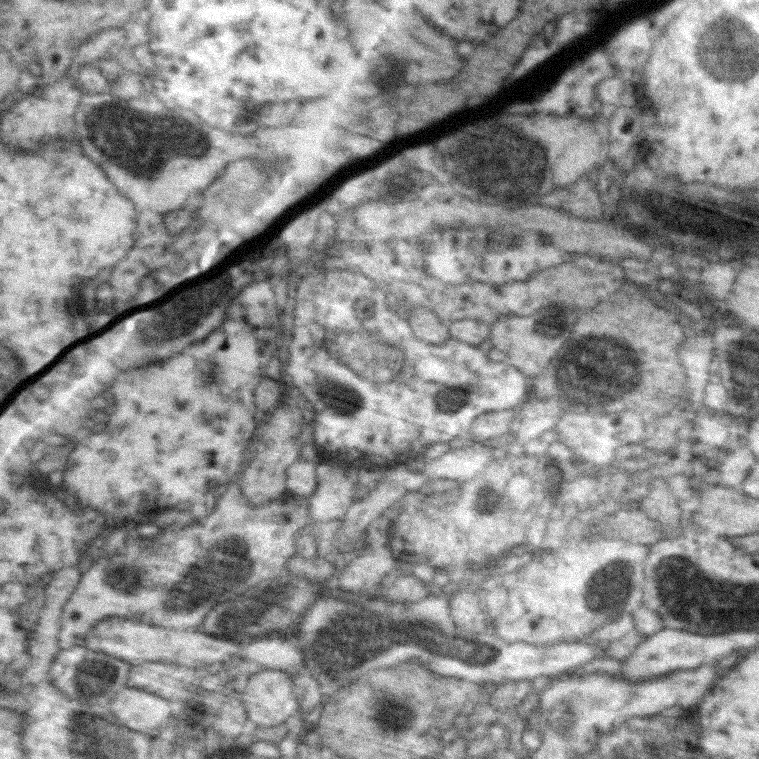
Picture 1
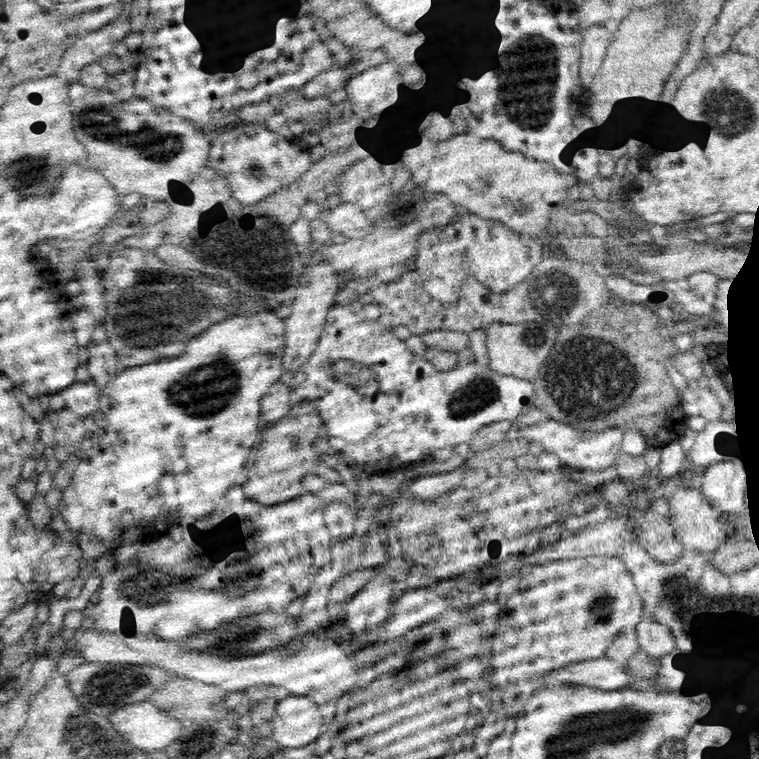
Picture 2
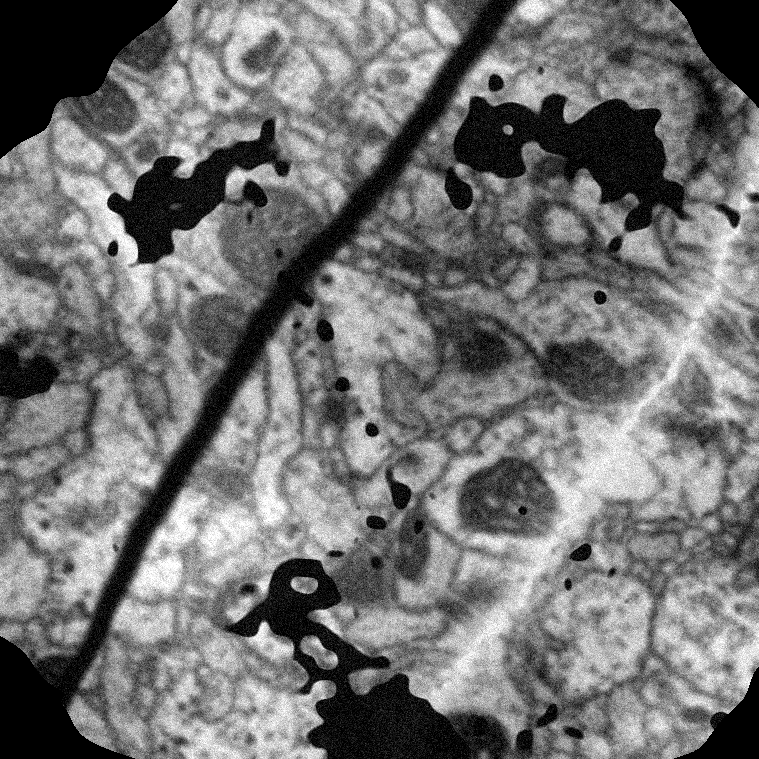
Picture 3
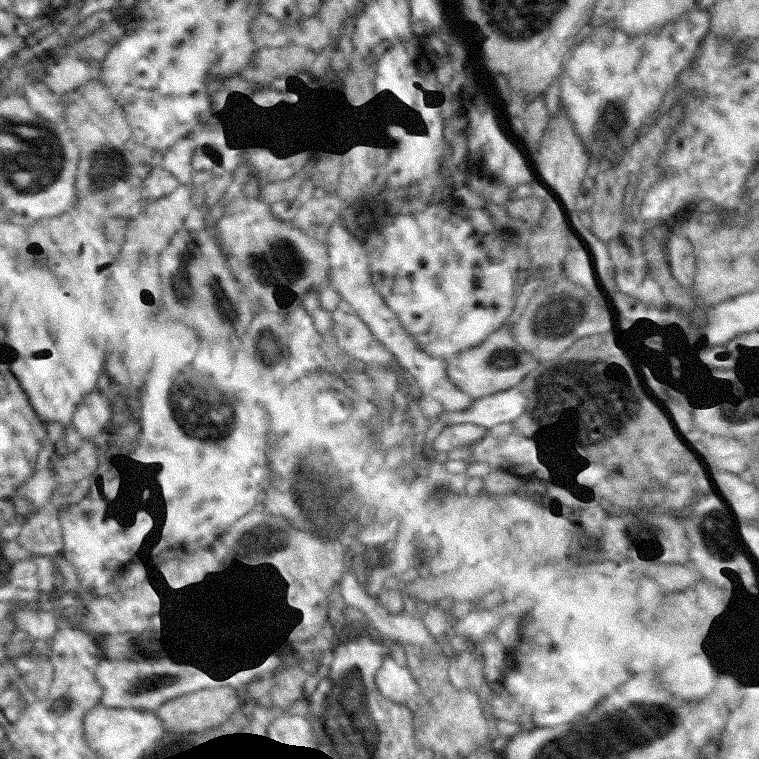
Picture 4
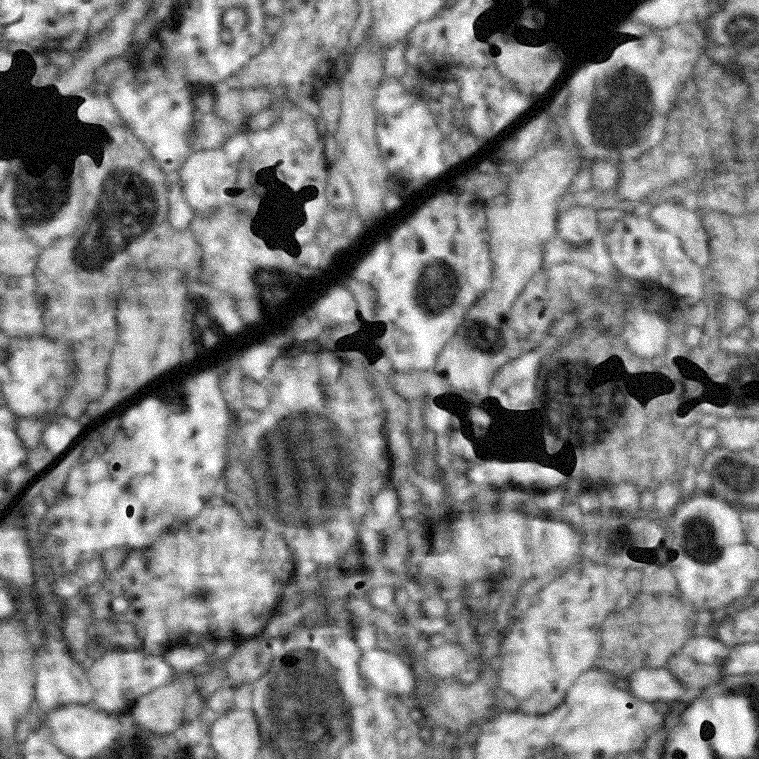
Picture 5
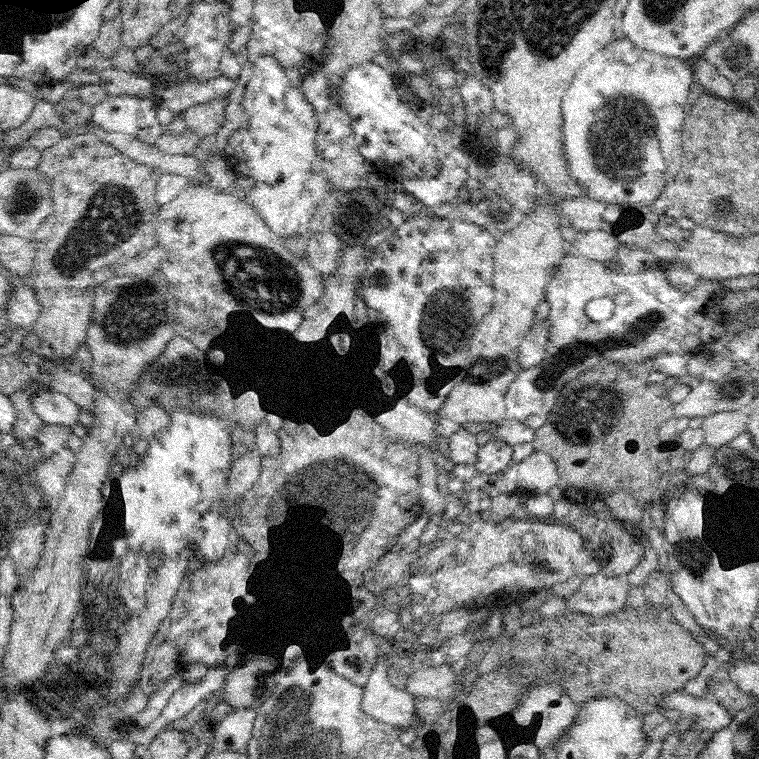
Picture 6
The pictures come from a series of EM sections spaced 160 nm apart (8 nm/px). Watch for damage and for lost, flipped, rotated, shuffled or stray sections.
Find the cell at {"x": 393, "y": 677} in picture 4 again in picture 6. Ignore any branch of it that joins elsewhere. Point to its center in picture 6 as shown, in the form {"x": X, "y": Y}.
{"x": 387, "y": 704}

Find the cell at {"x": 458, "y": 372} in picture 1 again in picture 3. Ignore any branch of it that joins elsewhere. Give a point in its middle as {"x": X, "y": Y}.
{"x": 372, "y": 317}

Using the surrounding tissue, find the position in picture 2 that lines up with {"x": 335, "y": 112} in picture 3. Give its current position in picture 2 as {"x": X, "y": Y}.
{"x": 630, "y": 525}

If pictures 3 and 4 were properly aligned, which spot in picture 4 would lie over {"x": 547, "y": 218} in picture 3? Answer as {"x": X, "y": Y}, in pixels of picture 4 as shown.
{"x": 381, "y": 633}

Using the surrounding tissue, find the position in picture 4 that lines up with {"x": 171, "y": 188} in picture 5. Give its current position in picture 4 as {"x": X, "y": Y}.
{"x": 156, "y": 155}

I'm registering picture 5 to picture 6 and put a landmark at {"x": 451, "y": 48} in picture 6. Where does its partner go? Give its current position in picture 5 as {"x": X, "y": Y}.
{"x": 461, "y": 53}

